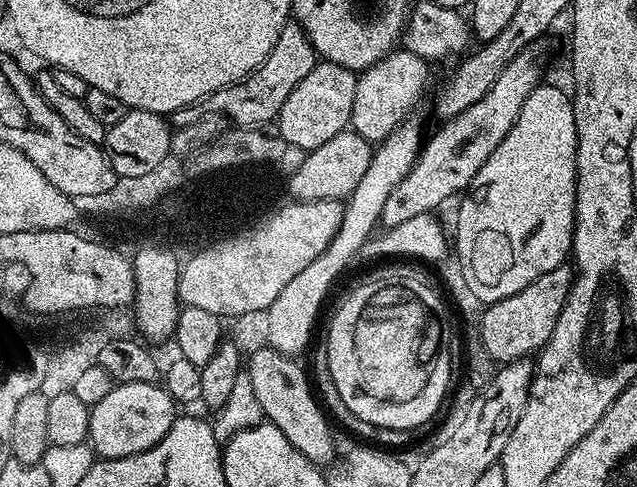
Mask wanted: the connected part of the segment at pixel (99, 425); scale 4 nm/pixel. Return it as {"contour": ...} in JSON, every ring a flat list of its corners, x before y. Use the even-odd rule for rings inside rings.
{"contour":[[119,383,111,388,101,403,90,406,89,444,100,458,128,457,149,451,163,436,177,416,176,402,159,383]]}

